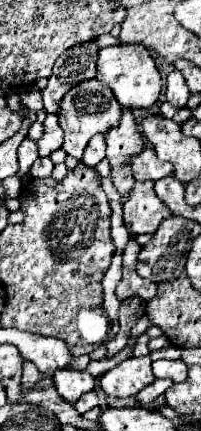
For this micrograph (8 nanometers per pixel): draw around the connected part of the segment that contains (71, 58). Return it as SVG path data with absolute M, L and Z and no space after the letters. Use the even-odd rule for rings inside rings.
M94 42L76 44L68 48L54 64L48 86L42 90L44 110L56 112L60 98L76 84L94 78L98 60L98 46Z

